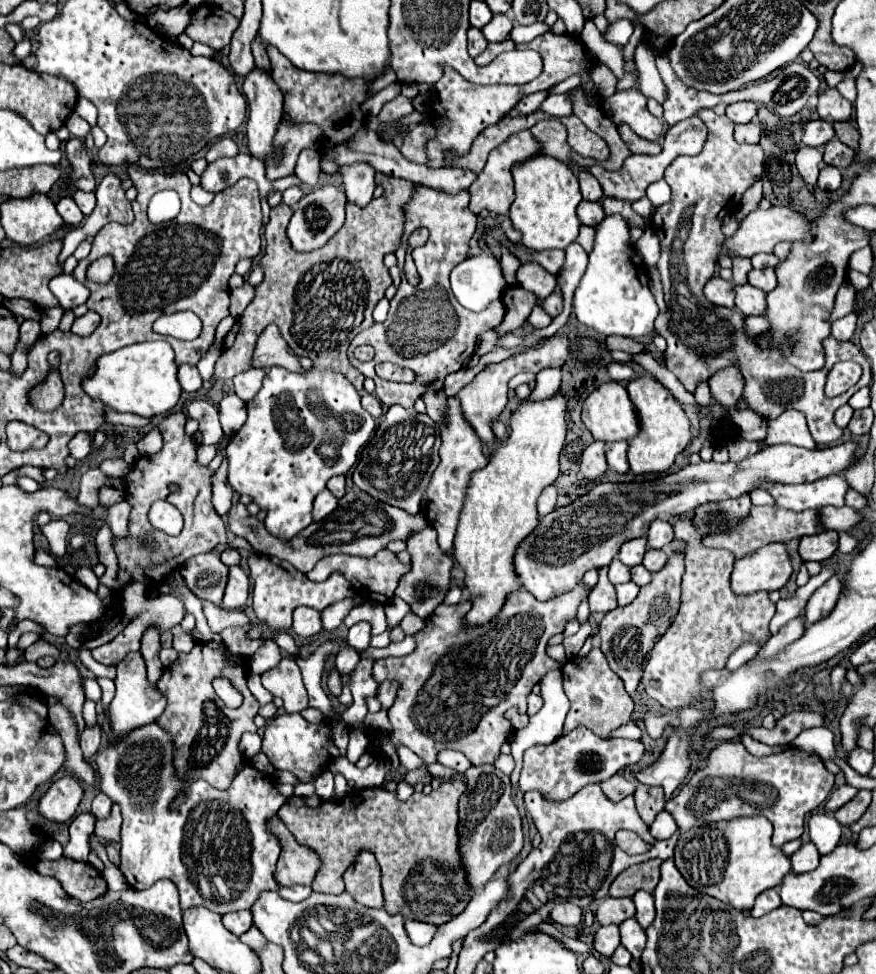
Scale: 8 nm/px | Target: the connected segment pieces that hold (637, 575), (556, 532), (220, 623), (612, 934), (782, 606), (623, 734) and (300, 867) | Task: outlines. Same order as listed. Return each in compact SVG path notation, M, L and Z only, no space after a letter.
M633 566L631 568L631 580L637 584L637 586L645 586L649 580L651 580L651 572L645 568L645 566Z
M845 442L831 448L807 450L793 444L765 446L753 456L741 462L719 464L699 462L689 464L667 476L653 480L631 482L601 482L587 494L579 496L573 504L555 508L555 512L541 518L539 526L517 546L513 556L515 574L523 588L537 600L551 600L565 592L571 592L587 570L609 566L621 544L647 534L653 520L669 520L673 516L691 512L707 502L721 502L727 498L739 498L763 484L801 484L815 482L823 476L841 474L857 458L857 444Z
M207 600L203 602L203 612L207 616L211 632L215 632L215 634L219 634L221 630L231 628L231 626L247 626L249 624L249 618L243 612L219 608L219 606L215 606L215 604L207 602Z
M601 926L595 934L593 948L603 956L613 956L613 952L617 950L619 944L621 944L619 928L617 926Z
M827 564L827 566L821 570L821 574L809 578L809 582L807 582L805 586L797 588L797 592L795 592L791 598L781 598L781 600L776 603L776 613L769 625L770 633L772 635L777 634L777 628L781 628L783 624L787 624L791 618L799 616L799 614L805 610L809 596L811 596L825 580L829 580L831 574L837 574L835 564Z
M629 722L621 728L617 728L615 732L611 732L611 738L633 738L633 740L641 740L641 728L637 728L637 724Z
M277 816L269 822L269 828L275 836L279 836L283 844L277 870L275 870L275 880L279 884L311 886L315 872L319 870L319 856L315 856L315 852L311 852L309 848L303 848L301 844L297 844L291 832L287 832L285 824L279 822Z

